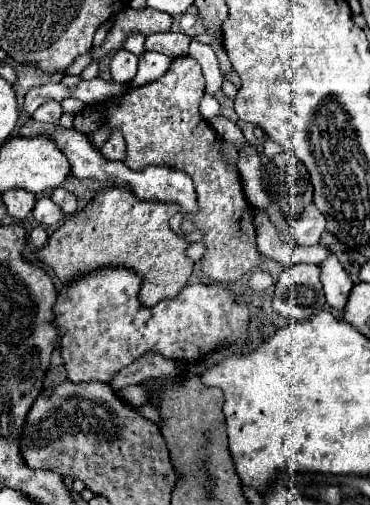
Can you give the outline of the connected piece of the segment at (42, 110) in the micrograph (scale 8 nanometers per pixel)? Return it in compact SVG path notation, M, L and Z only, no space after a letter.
M47 100L45 104L41 104L33 118L39 120L39 122L47 122L47 124L59 124L59 118L61 118L63 110L61 110L61 104L57 100Z

